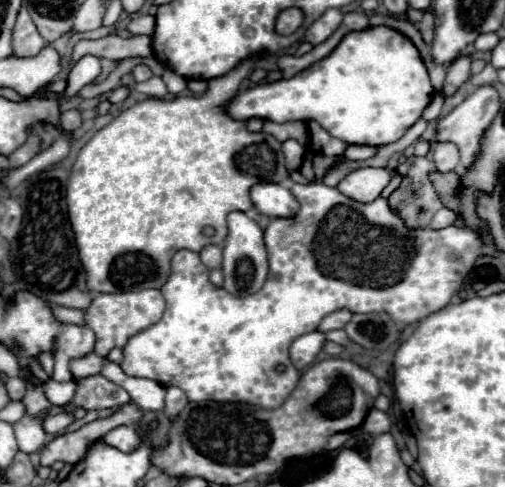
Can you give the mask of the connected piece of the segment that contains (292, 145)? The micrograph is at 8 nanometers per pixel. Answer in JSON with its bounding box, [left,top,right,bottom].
[283,139,305,169]

